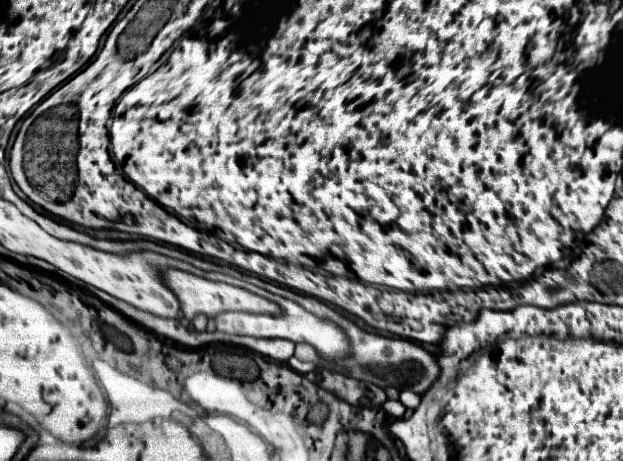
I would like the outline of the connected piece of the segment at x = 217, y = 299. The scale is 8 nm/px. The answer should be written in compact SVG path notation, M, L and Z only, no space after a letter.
M167 269L163 271L163 277L167 281L167 285L177 293L179 303L181 303L181 311L185 313L187 319L193 319L197 313L203 313L207 317L223 313L223 311L249 311L249 313L277 313L279 307L259 295L253 295L245 289L227 285L227 283L213 283L201 277L195 277L191 273L183 273L183 271L175 271L175 269Z

